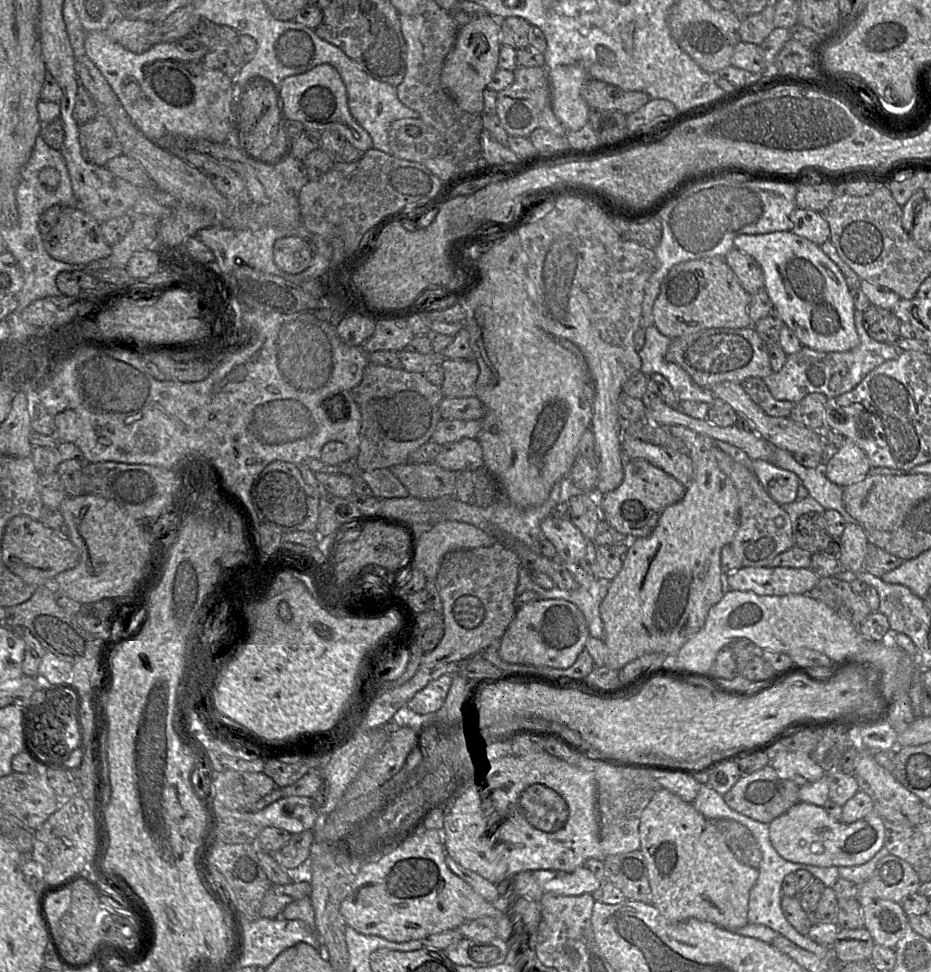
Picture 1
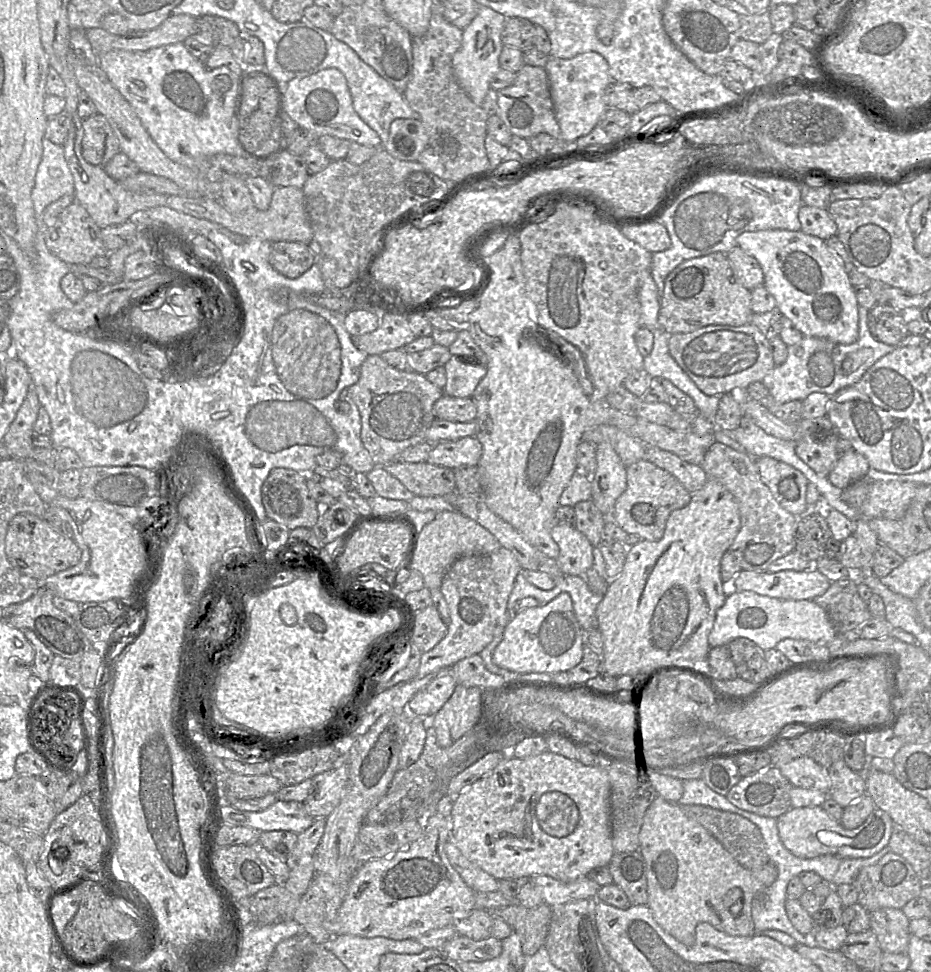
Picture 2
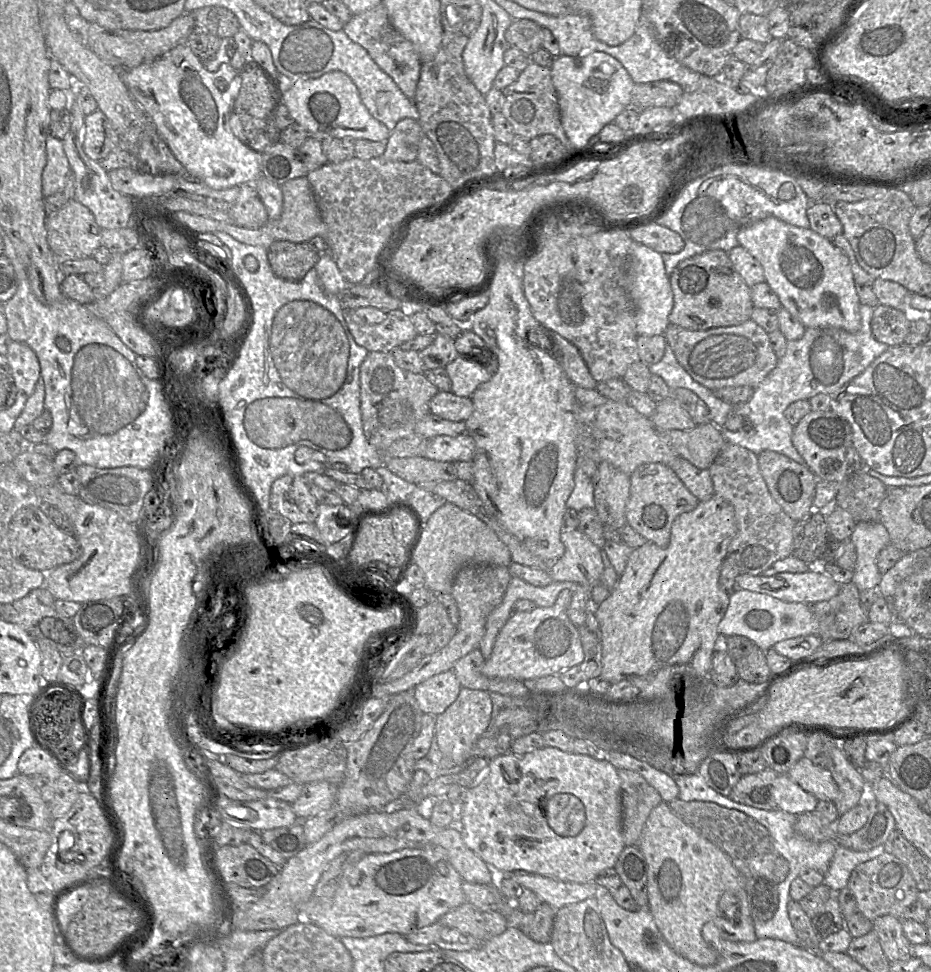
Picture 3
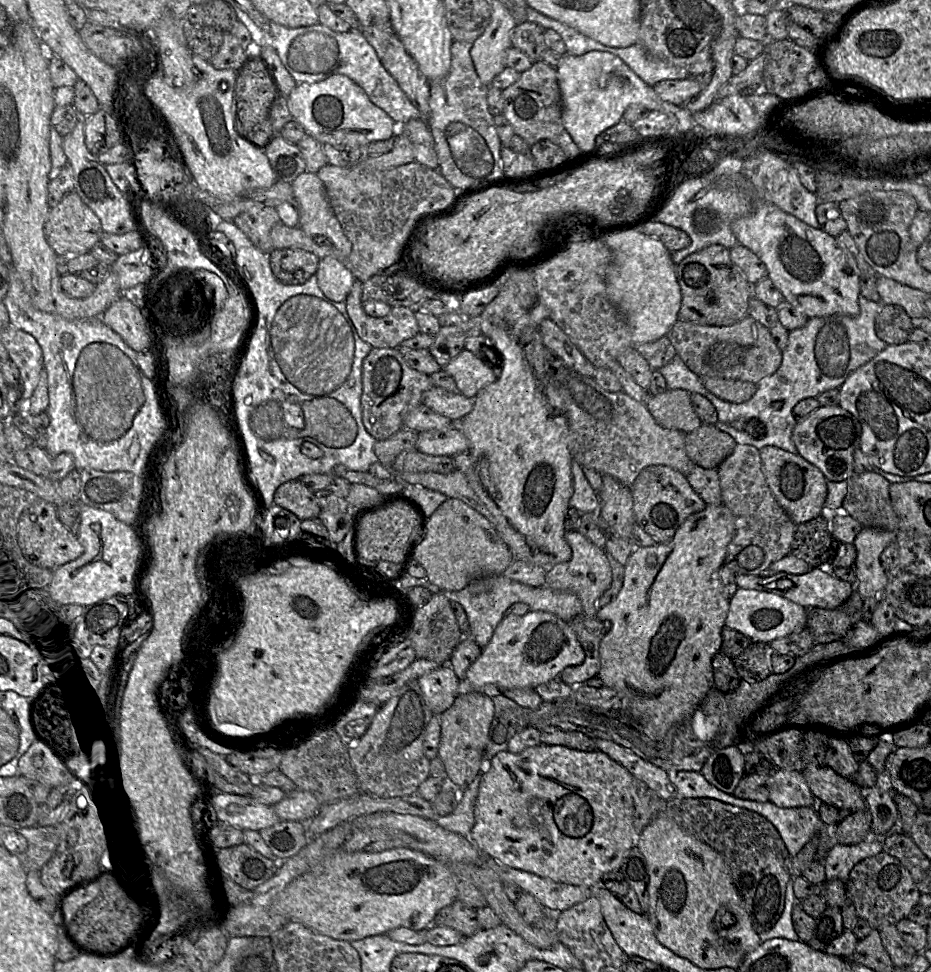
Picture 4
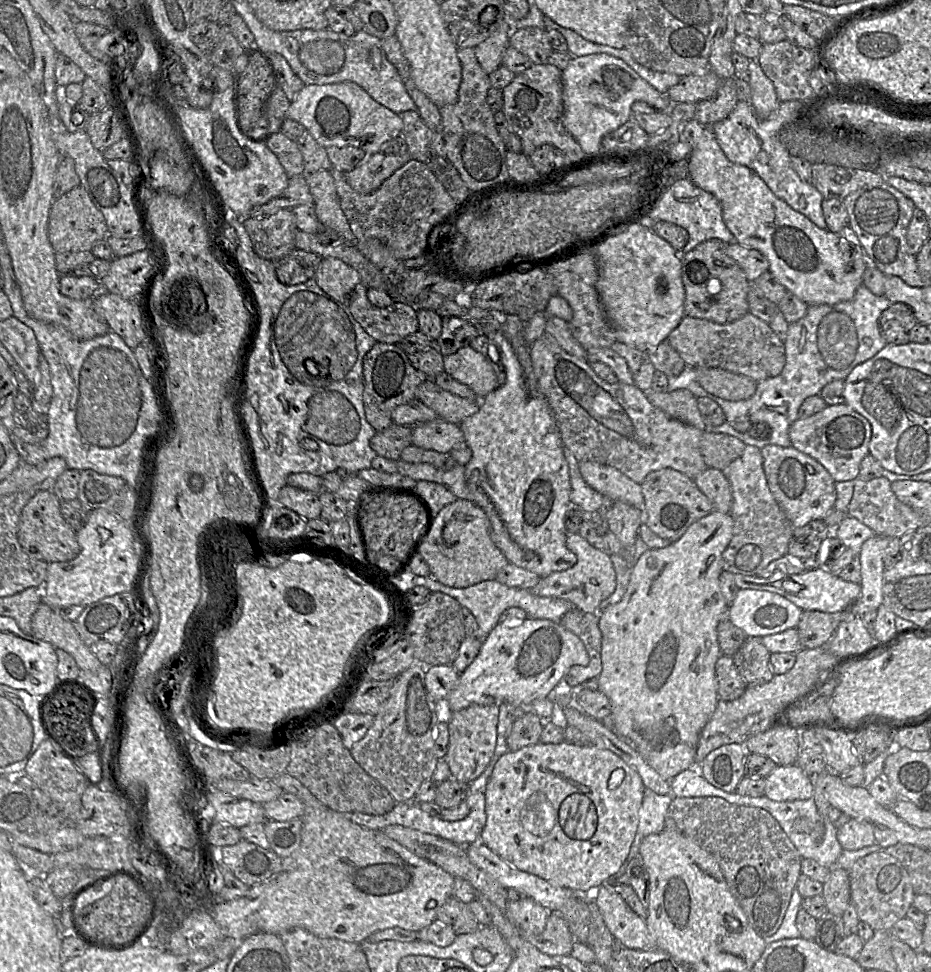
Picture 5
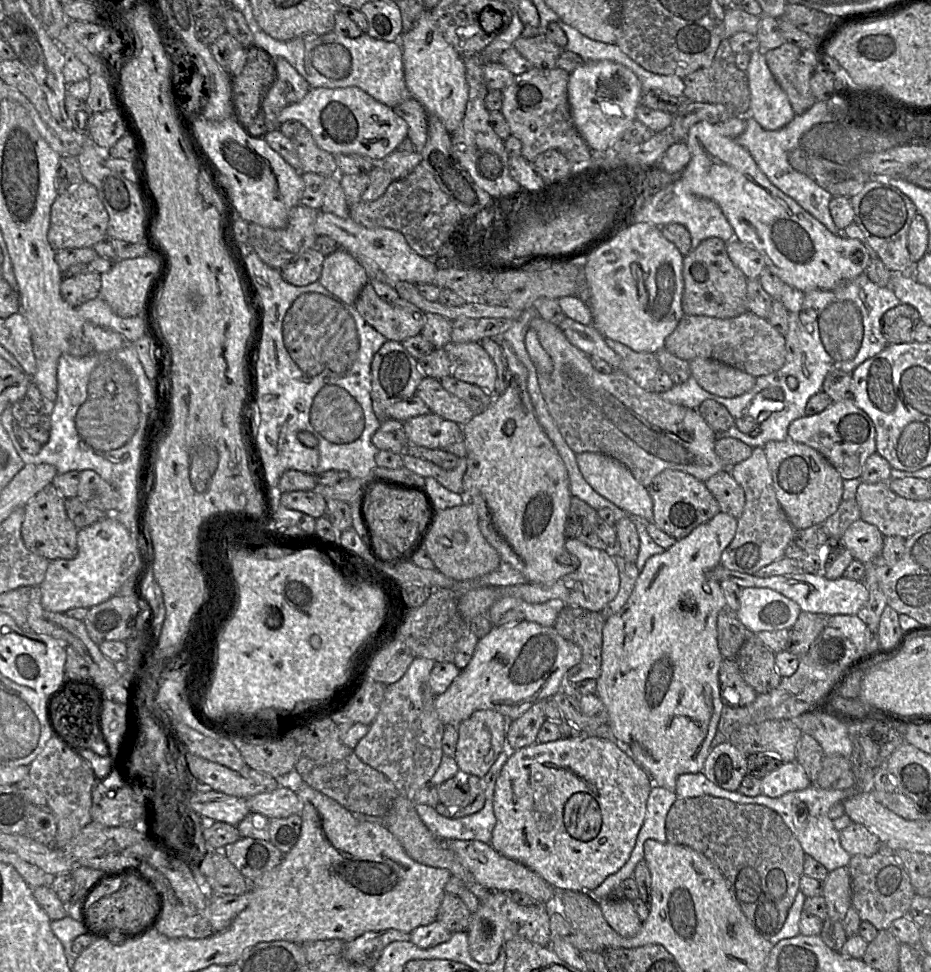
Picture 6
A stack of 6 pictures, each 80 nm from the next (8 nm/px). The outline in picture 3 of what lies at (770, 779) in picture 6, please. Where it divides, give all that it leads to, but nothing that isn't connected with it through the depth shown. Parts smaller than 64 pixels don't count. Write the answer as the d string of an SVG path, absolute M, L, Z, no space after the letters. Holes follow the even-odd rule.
M779 774L773 782L773 797L779 809L795 815L814 812L819 801L788 774Z

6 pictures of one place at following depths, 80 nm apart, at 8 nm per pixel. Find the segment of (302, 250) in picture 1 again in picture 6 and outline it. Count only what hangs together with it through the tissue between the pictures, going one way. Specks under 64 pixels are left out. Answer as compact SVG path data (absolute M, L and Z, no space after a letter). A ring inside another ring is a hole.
M310 249L280 269L282 278L294 286L306 286L318 281L325 256Z

